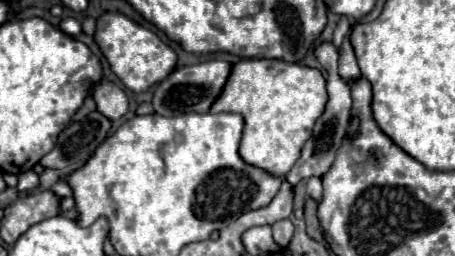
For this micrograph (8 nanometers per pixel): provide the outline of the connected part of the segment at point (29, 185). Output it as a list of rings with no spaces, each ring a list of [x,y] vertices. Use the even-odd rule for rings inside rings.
[[[24,171],[18,175],[18,191],[32,191],[38,187],[38,175],[34,171]]]

